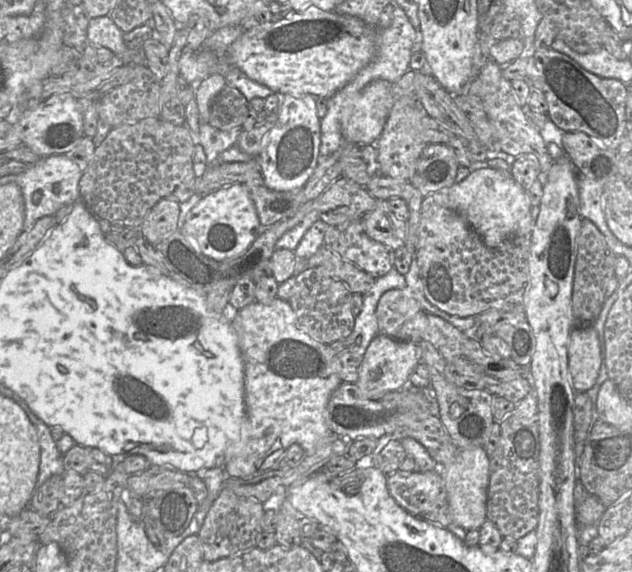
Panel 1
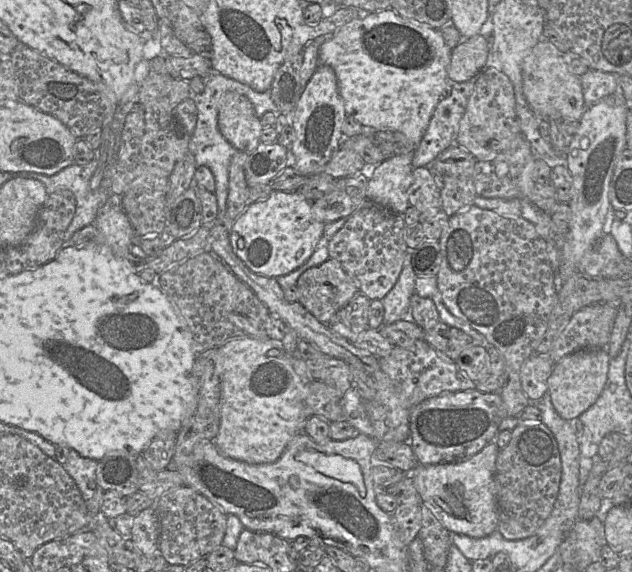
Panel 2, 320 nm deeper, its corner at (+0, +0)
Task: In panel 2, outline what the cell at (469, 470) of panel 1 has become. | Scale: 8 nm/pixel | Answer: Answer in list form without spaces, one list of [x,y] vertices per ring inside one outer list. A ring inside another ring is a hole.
[[[492,441],[464,461],[435,465],[419,464],[406,475],[413,479],[421,502],[427,504],[447,530],[473,538],[486,537],[493,533],[499,524],[495,481],[499,450]]]

